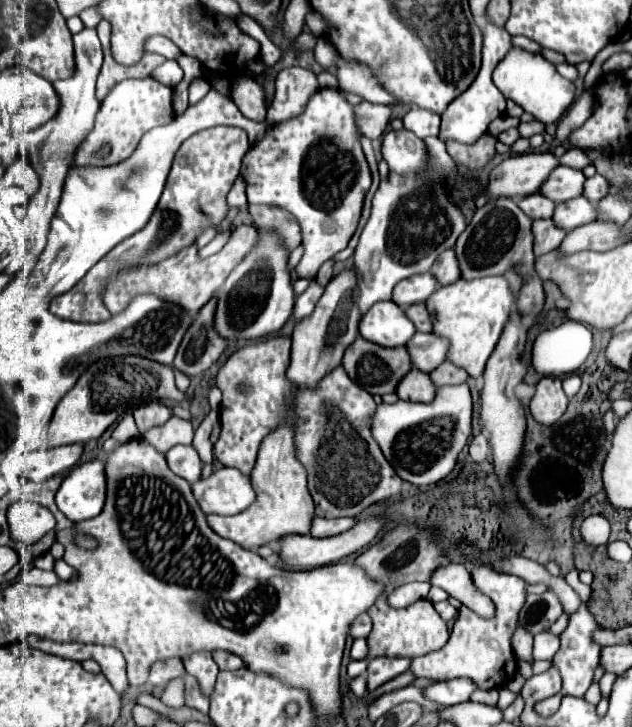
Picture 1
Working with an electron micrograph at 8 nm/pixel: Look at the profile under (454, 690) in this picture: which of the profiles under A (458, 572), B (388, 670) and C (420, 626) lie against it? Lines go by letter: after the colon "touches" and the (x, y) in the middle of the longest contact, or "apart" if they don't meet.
A: apart
B: apart
C: apart

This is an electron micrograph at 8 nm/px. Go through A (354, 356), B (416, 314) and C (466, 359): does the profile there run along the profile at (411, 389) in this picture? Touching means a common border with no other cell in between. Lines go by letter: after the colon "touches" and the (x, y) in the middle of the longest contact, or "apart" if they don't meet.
A: touches (401, 378)
B: apart
C: apart

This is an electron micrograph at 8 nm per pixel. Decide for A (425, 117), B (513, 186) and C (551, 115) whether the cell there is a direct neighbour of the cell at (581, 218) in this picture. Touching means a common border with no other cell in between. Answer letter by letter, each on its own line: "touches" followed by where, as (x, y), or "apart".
A: apart
B: apart
C: apart

